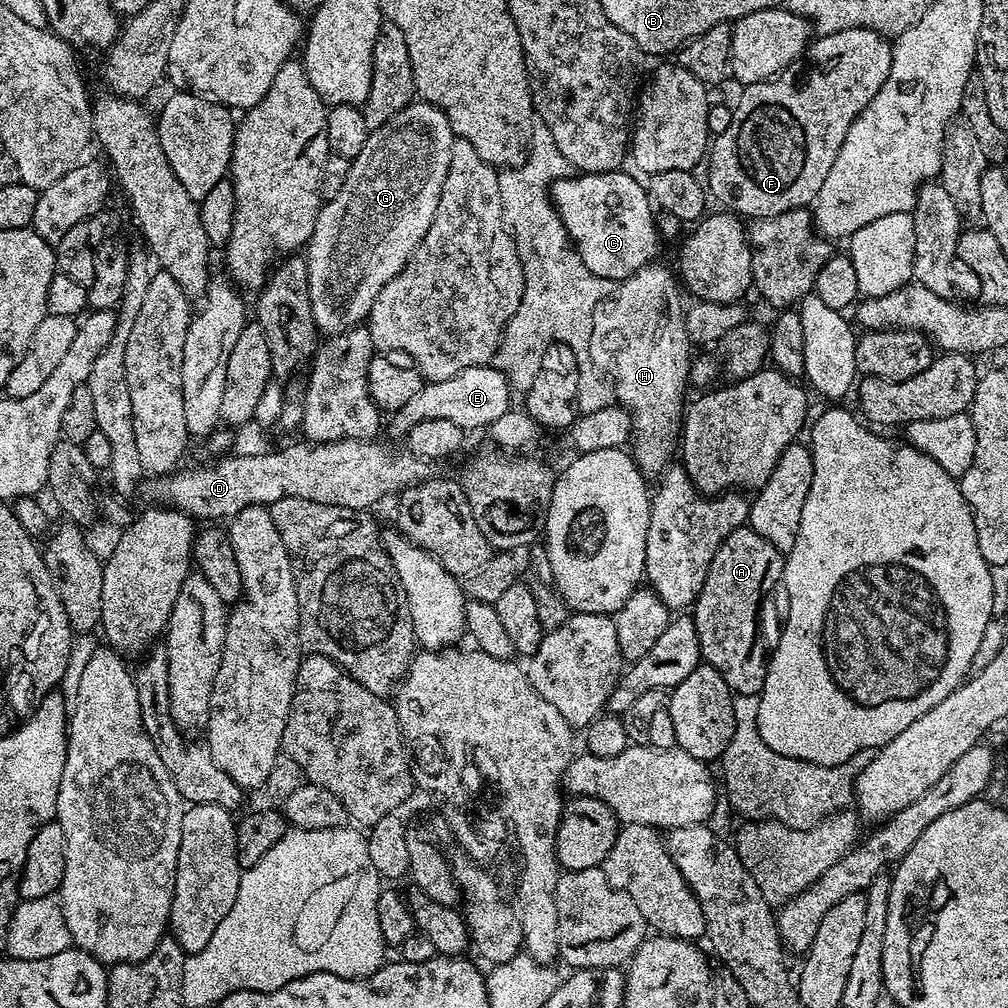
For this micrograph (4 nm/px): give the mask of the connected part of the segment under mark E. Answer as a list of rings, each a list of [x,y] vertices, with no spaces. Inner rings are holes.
[[[488,364],[470,366],[470,370],[458,370],[454,378],[425,383],[424,388],[418,394],[414,394],[410,402],[406,402],[406,406],[391,413],[393,434],[400,438],[407,437],[413,426],[430,418],[446,418],[465,430],[487,429],[498,418],[502,418],[502,414],[510,410],[508,380],[498,369],[492,367]]]

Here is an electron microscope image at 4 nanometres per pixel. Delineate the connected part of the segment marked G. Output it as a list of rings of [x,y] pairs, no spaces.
[[[423,102],[407,104],[398,114],[394,114],[392,120],[386,121],[380,128],[369,131],[366,146],[362,146],[362,154],[358,154],[348,165],[346,186],[342,186],[342,190],[338,190],[338,194],[334,194],[334,198],[321,207],[318,218],[314,222],[314,234],[306,245],[310,310],[317,329],[325,337],[337,336],[339,332],[363,325],[367,321],[382,286],[386,286],[386,282],[393,280],[403,270],[408,259],[414,254],[414,250],[422,242],[422,238],[426,238],[426,230],[430,230],[430,222],[434,222],[434,214],[438,210],[438,198],[442,194],[442,182],[446,182],[446,170],[450,170],[450,150],[453,139],[454,133],[446,114],[442,114],[442,110],[438,110],[433,104]]]

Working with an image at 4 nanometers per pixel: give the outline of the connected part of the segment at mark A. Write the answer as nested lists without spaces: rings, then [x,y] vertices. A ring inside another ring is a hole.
[[[751,526],[735,528],[718,546],[706,582],[691,609],[701,661],[718,670],[736,696],[759,696],[764,689],[768,660],[766,652],[756,648],[756,615],[760,612],[760,591],[781,583],[785,559],[785,553],[770,546]]]

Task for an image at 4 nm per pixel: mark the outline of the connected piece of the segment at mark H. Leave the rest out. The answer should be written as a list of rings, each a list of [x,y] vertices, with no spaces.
[[[653,262],[630,278],[619,281],[613,287],[612,293],[602,298],[602,302],[598,302],[592,315],[588,343],[592,365],[597,373],[605,372],[612,379],[615,403],[625,408],[631,419],[630,455],[645,478],[659,477],[660,473],[673,463],[672,455],[677,455],[682,439],[682,421],[686,411],[684,391],[690,388],[690,365],[694,359],[694,346],[686,334],[686,304],[685,301],[680,301],[681,289],[674,276],[673,280],[660,262]]]

